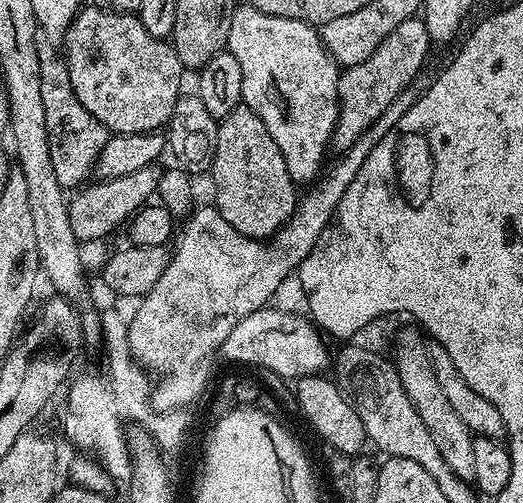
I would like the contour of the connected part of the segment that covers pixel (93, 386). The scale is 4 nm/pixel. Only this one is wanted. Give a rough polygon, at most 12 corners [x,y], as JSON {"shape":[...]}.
{"shape":[[117,311],[105,368],[68,384],[65,435],[127,483],[125,422],[145,425],[151,379]]}

